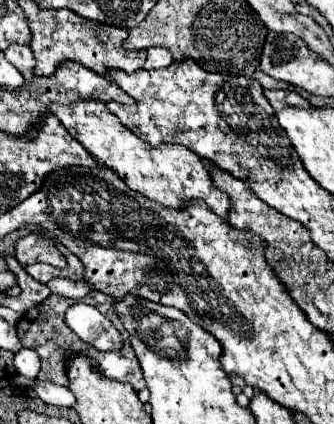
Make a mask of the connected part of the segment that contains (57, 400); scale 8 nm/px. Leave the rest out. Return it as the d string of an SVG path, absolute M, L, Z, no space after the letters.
M34 380L32 390L38 394L40 400L44 400L46 404L52 406L60 406L60 408L72 408L76 398L74 394L70 394L70 390L66 386L54 384L54 382L42 382L42 380Z

